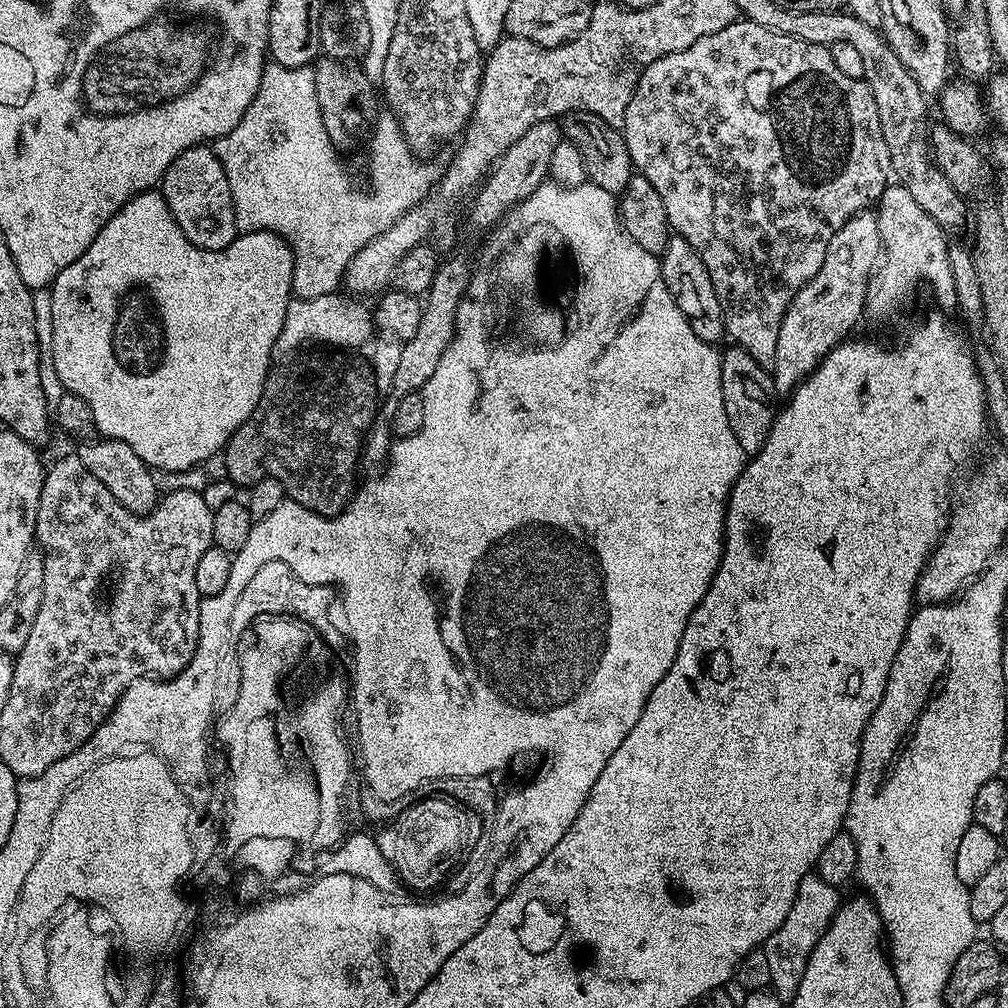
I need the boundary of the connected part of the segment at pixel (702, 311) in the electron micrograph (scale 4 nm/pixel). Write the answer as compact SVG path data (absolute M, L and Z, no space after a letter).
M675 234L669 235L658 260L658 271L664 279L664 288L670 290L672 303L678 306L682 314L686 314L688 326L694 330L694 334L698 334L702 342L713 346L719 345L719 340L725 339L726 336L722 306L714 294L714 282L710 282L710 274L706 266L702 266L702 258L698 258L694 246L690 246L686 238Z

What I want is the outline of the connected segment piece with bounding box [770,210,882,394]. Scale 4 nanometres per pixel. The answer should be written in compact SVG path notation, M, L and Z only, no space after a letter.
M872 210L859 212L830 238L822 270L796 292L782 326L778 330L778 346L770 369L772 387L777 393L790 394L839 344L853 335L852 327L865 315L864 299L868 281L872 279L882 256L877 213Z

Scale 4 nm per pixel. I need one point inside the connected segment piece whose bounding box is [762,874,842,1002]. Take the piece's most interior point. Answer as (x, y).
(787, 950)

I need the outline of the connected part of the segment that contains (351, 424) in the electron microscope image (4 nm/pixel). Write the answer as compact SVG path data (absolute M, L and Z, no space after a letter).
M316 360L313 364L292 364L289 368L273 367L258 398L258 406L254 406L250 418L238 426L222 449L227 479L250 486L267 476L278 478L287 499L323 516L338 515L348 507L358 488L356 467L362 464L364 438L377 419L376 399L376 380L365 361L363 364L360 360L348 360L336 365Z

